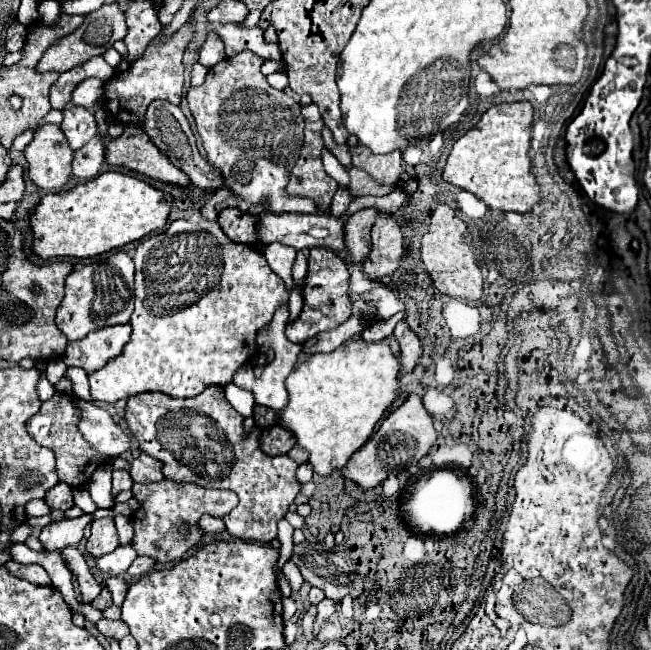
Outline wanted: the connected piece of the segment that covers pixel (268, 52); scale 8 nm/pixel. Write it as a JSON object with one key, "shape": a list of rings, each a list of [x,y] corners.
{"shape":[[[212,23],[208,27],[222,39],[228,57],[236,55],[242,49],[250,49],[264,59],[274,59],[274,61],[280,59],[278,45],[276,43],[270,43],[270,45],[264,43],[264,33],[258,27],[246,29],[246,27],[238,27],[232,23],[226,23],[226,25],[224,23]]]}

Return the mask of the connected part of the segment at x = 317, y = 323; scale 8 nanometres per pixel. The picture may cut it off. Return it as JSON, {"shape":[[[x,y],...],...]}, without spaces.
{"shape":[[[314,247],[310,249],[308,257],[308,273],[306,273],[306,283],[304,283],[304,307],[298,315],[298,319],[286,323],[286,337],[294,343],[304,343],[312,337],[316,337],[320,331],[328,331],[344,323],[352,315],[352,305],[348,297],[348,269],[346,263],[332,253],[330,249],[324,247]]]}

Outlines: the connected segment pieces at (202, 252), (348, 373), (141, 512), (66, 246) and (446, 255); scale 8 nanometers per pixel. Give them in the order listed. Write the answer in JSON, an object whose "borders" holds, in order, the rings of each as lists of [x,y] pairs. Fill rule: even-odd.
{"borders":[[[[154,235],[146,241],[140,243],[142,249],[136,247],[134,253],[134,263],[136,263],[136,291],[134,291],[134,313],[130,319],[132,325],[132,339],[126,343],[126,347],[122,349],[122,353],[114,359],[110,359],[100,371],[88,373],[88,381],[90,381],[90,395],[94,401],[104,401],[104,403],[116,403],[120,399],[126,399],[130,395],[142,393],[142,391],[160,391],[168,397],[194,397],[198,395],[204,387],[208,385],[226,385],[232,381],[234,371],[238,371],[238,367],[242,367],[254,353],[256,353],[256,331],[262,329],[266,323],[270,323],[272,313],[276,311],[276,307],[284,301],[288,301],[288,291],[284,289],[282,279],[268,267],[264,255],[254,249],[254,247],[238,247],[238,243],[230,241],[228,237],[216,235],[212,247],[186,247],[186,239],[184,237],[160,237]]],[[[358,337],[340,345],[332,353],[314,353],[294,367],[294,371],[286,379],[290,401],[282,411],[278,411],[278,419],[288,431],[294,433],[296,445],[308,451],[308,463],[312,465],[314,473],[330,475],[334,469],[342,469],[348,457],[370,439],[374,425],[398,397],[398,371],[400,363],[392,355],[390,347],[382,343],[366,343]]],[[[162,479],[156,483],[134,483],[132,493],[138,499],[140,507],[132,515],[134,539],[130,545],[136,549],[138,555],[148,555],[162,564],[166,563],[164,560],[182,559],[187,549],[198,545],[204,534],[197,527],[202,515],[208,513],[212,517],[224,517],[238,505],[238,497],[232,491],[208,489],[202,485],[172,479]],[[182,523],[188,523],[184,535],[178,533]]],[[[106,171],[98,177],[72,187],[66,193],[48,193],[42,197],[36,207],[30,227],[34,231],[34,253],[52,259],[52,257],[94,257],[110,249],[122,247],[126,243],[138,241],[152,231],[162,231],[172,209],[172,197],[154,189],[150,183],[120,171]]],[[[440,203],[432,213],[432,223],[429,226],[426,235],[422,237],[422,263],[434,286],[442,295],[450,295],[466,301],[478,301],[489,287],[485,284],[489,277],[486,269],[478,269],[476,265],[478,259],[474,253],[470,253],[470,245],[476,250],[474,238],[470,236],[464,241],[466,223],[458,217],[458,213],[450,205]],[[482,277],[484,293],[482,293]]]]}

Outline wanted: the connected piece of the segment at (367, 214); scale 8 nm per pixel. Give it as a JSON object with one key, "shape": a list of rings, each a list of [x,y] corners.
{"shape":[[[362,209],[350,215],[344,225],[344,243],[352,263],[358,267],[362,267],[366,255],[370,255],[370,229],[376,215],[380,215],[378,209]]]}

